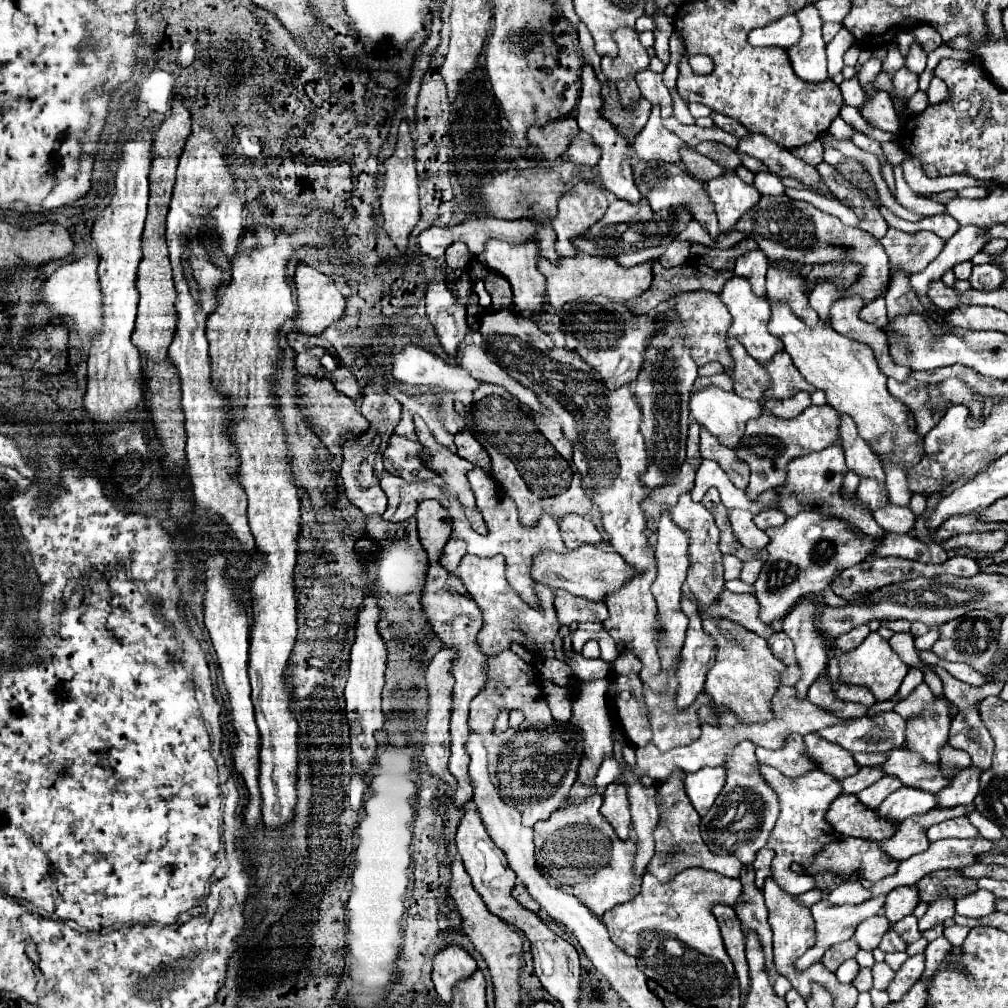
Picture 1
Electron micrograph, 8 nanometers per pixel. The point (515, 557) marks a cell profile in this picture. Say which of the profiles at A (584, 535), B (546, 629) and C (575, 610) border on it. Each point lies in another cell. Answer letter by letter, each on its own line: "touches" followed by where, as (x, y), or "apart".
A: touches (561, 535)
B: touches (508, 580)
C: apart

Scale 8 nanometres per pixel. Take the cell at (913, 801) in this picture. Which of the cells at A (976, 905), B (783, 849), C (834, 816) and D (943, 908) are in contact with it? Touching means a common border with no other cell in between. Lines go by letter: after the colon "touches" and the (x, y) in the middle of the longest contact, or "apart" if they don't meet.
A: apart
B: apart
C: touches (886, 817)
D: apart

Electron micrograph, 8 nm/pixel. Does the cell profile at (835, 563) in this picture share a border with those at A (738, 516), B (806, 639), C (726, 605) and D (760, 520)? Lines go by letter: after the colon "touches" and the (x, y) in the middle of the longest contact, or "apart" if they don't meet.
A: touches (768, 538)
B: touches (794, 605)
C: touches (759, 612)
D: touches (776, 526)

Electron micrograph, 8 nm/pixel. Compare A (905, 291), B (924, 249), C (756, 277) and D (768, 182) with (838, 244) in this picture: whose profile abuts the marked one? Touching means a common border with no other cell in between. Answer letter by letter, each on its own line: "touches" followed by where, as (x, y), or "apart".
A: touches (887, 286)
B: touches (887, 257)
C: touches (764, 252)
D: touches (772, 195)

